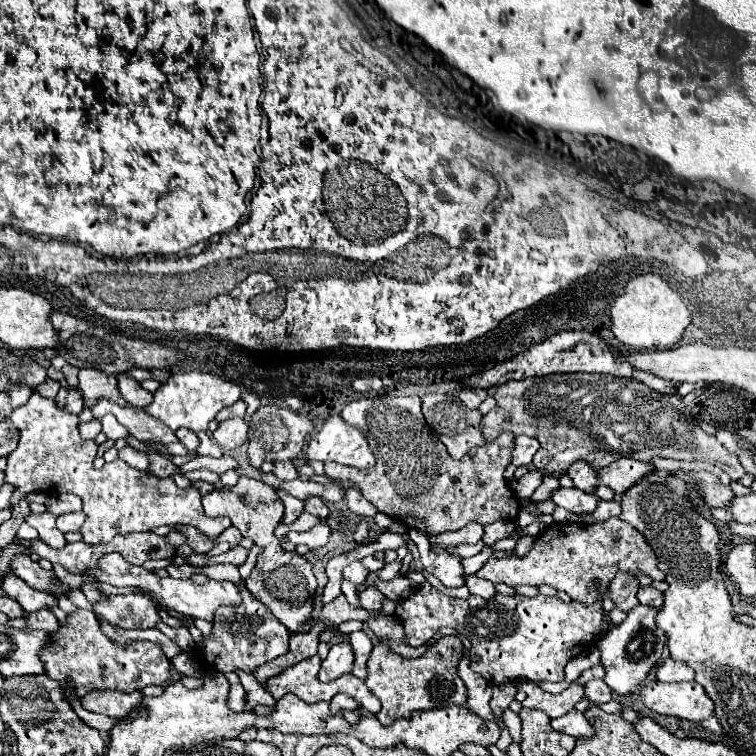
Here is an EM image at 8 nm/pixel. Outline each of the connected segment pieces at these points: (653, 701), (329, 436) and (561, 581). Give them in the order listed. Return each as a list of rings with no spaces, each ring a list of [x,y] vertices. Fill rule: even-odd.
[[[653,681],[641,689],[641,699],[647,709],[659,715],[673,715],[693,723],[713,715],[713,701],[705,695],[705,689],[691,683],[663,683]]]
[[[331,415],[323,427],[311,435],[305,457],[323,463],[335,461],[355,469],[369,469],[375,463],[365,435],[345,423],[339,415]]]
[[[611,517],[595,525],[555,523],[535,539],[533,549],[523,559],[511,555],[507,559],[489,561],[477,571],[477,577],[483,577],[491,583],[507,583],[511,587],[551,585],[559,591],[565,591],[571,599],[579,599],[589,605],[605,593],[605,587],[611,583],[619,569],[629,571],[633,575],[641,571],[653,581],[663,581],[665,573],[659,571],[657,563],[657,555],[647,543],[647,539],[629,523]],[[591,583],[599,583],[599,589],[591,589]]]

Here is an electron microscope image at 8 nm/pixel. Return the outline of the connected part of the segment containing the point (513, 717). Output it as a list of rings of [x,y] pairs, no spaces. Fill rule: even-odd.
[[[507,708],[502,716],[502,720],[507,727],[509,734],[514,743],[520,745],[521,738],[521,719],[518,714],[514,713],[512,710]]]

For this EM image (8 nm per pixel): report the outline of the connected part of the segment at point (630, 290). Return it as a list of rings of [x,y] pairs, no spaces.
[[[651,273],[633,277],[611,303],[611,331],[629,349],[653,351],[675,347],[689,323],[691,313],[683,299],[661,277]]]

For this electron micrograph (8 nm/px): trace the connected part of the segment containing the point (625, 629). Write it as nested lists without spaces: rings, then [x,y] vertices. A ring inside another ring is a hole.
[[[637,605],[635,609],[629,611],[629,617],[625,619],[625,623],[621,623],[619,627],[613,627],[601,639],[601,663],[607,673],[605,683],[621,695],[633,693],[645,681],[651,667],[657,665],[657,661],[661,659],[661,653],[665,647],[665,633],[657,629],[655,615],[657,615],[655,607]]]

